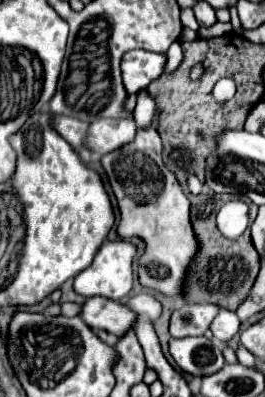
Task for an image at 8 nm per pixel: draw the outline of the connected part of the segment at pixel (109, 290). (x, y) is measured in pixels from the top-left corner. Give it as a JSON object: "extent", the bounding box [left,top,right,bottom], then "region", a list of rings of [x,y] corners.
{"extent":[73,241,135,301],"region":[[[105,241],[99,251],[93,257],[93,263],[81,271],[75,281],[73,281],[73,291],[85,299],[89,297],[105,297],[119,301],[123,299],[131,287],[133,287],[133,257],[135,257],[135,247],[127,241]]]}

